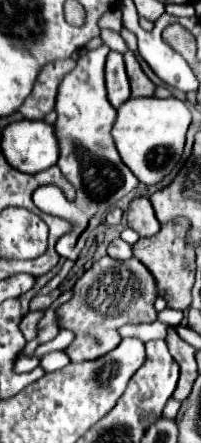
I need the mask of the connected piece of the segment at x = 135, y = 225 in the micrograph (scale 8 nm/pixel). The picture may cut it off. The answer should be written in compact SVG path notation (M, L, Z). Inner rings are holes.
M138 197L130 203L128 209L128 225L140 235L140 237L150 237L160 231L160 223L154 215L152 203L148 197Z

